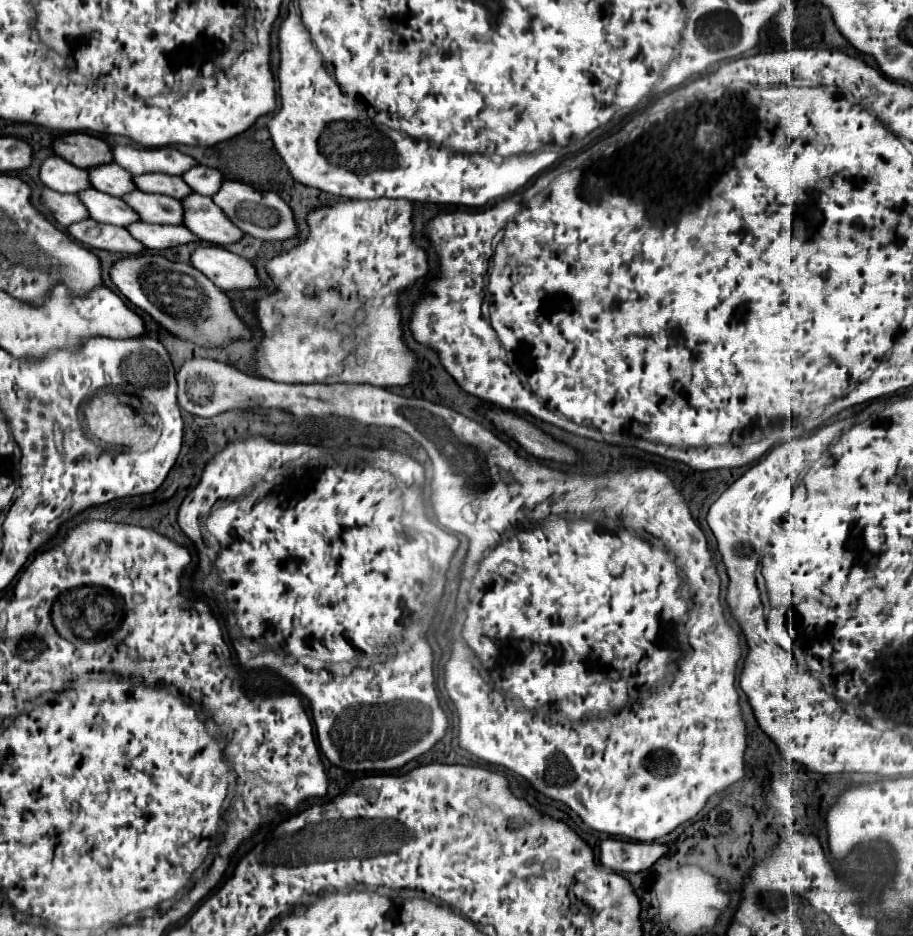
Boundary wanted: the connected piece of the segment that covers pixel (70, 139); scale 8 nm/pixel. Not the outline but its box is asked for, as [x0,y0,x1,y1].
[52,132,112,168]

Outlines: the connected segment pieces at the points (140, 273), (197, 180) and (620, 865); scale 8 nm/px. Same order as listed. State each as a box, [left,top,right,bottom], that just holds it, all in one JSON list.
[[110,254,250,348],[182,164,224,196],[600,840,668,872]]

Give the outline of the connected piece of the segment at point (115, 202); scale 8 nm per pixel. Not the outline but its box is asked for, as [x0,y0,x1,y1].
[78,188,138,226]

